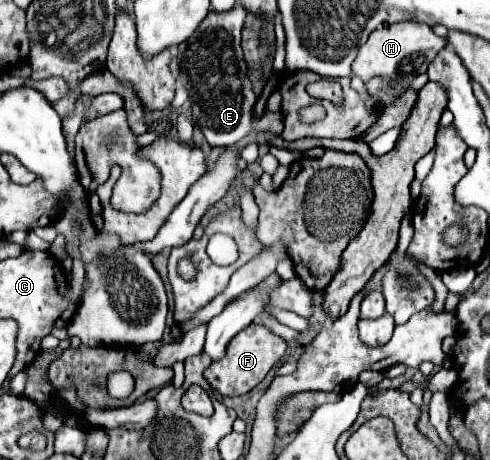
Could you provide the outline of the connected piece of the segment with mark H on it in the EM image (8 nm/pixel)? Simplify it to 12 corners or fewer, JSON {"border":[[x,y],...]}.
{"border":[[403,20],[369,34],[353,62],[363,82],[401,88],[443,50],[427,24]]}

